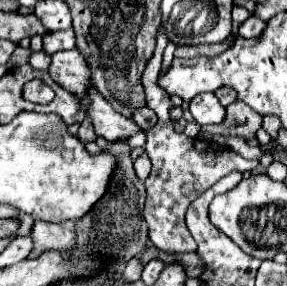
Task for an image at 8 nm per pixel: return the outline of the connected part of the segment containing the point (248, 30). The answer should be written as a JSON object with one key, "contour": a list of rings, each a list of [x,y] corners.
{"contour":[[[250,16],[248,20],[244,20],[240,24],[238,34],[244,36],[244,38],[256,38],[256,36],[260,36],[264,32],[264,28],[266,28],[266,22],[264,20],[260,20],[258,16]]]}

